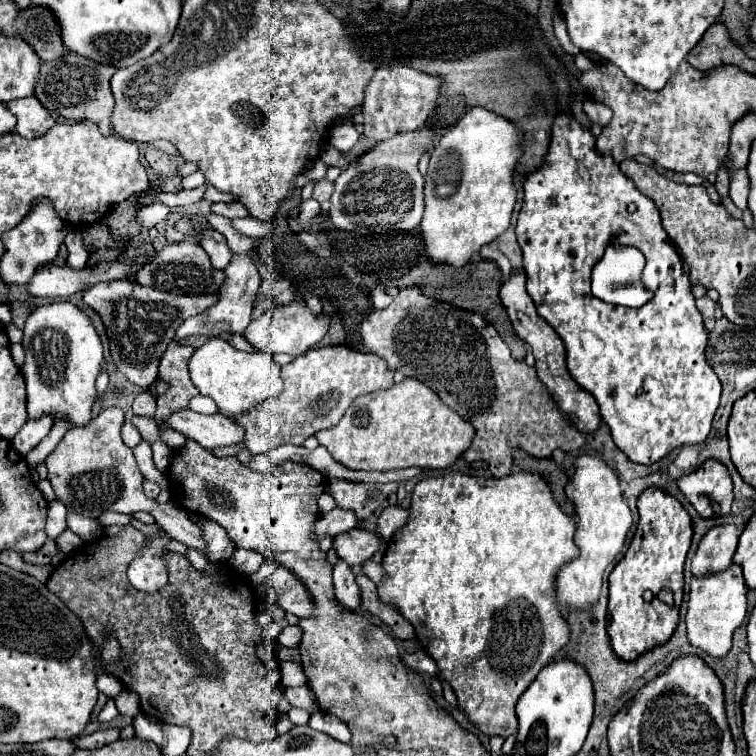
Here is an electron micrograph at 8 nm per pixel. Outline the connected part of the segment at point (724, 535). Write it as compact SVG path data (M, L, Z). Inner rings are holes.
M719 524L707 530L691 564L693 574L701 576L711 570L725 570L725 566L731 566L737 550L737 538L739 534L735 524Z

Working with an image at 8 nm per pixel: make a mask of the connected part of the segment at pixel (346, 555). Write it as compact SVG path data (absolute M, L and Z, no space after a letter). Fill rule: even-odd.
M353 528L353 530L349 530L345 534L337 534L333 538L333 548L335 548L337 556L343 562L347 562L349 566L363 564L379 550L379 546L381 546L379 538L363 528Z

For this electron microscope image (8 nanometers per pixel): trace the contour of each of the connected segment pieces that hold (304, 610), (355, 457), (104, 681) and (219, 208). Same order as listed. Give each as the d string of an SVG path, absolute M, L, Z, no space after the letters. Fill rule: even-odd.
M279 566L271 576L269 576L269 584L275 590L277 598L277 606L281 606L285 612L295 614L297 618L307 618L313 616L315 606L305 590L305 586L301 584L301 580L287 570L285 566Z
M407 378L389 390L355 398L339 424L315 434L317 442L349 470L391 468L447 468L473 440L473 426L457 412L443 406L439 396L425 384Z
M99 674L97 676L97 688L99 692L107 694L109 698L115 698L119 692L121 692L121 682L115 678L115 676L109 676L109 674Z
M217 202L217 204L211 204L211 210L213 210L213 214L221 214L221 216L227 216L227 218L243 218L243 216L249 214L245 210L245 206L239 204L239 202L229 202L229 204Z

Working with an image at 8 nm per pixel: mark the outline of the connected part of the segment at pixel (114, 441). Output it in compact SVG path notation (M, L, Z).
M107 408L107 410L99 412L89 426L67 430L63 440L55 448L55 452L51 452L47 456L47 460L45 460L45 466L49 470L49 482L51 482L53 490L55 490L55 494L59 496L59 500L65 506L73 508L75 512L79 512L83 516L101 516L101 512L107 512L107 510L125 512L125 514L133 514L137 510L145 510L175 540L183 542L187 548L195 548L199 552L205 552L207 544L205 544L205 538L203 538L203 530L187 518L185 510L181 510L181 508L177 508L175 504L169 504L169 502L159 504L157 500L147 500L147 496L143 494L143 480L145 480L145 476L137 468L137 460L133 456L133 450L129 446L125 446L125 442L121 440L121 426L123 426L123 422L125 422L125 412L121 408Z

